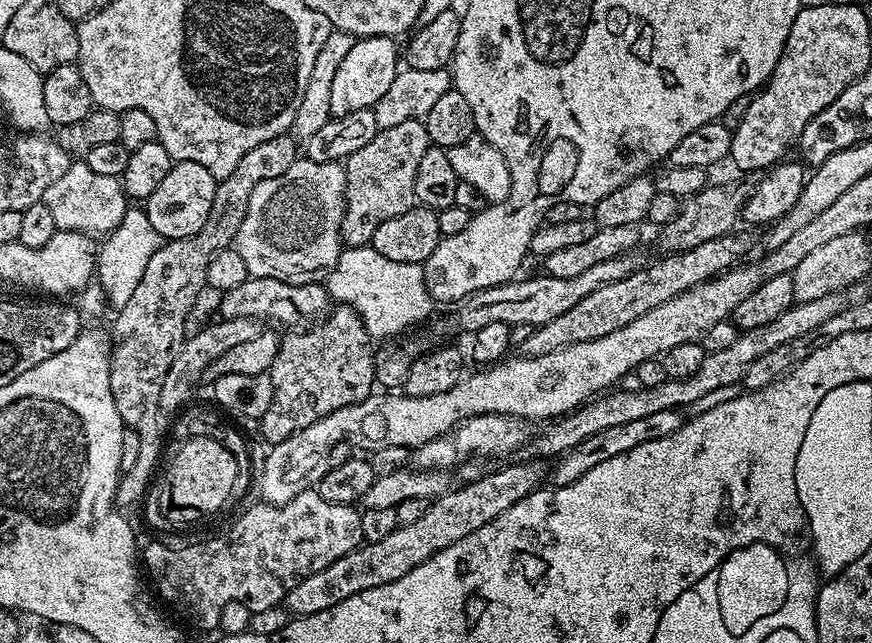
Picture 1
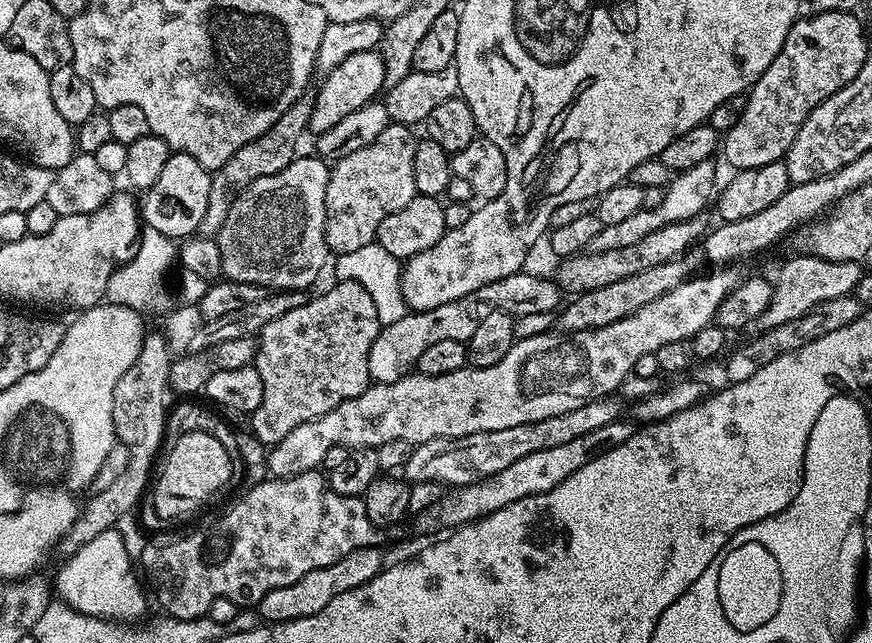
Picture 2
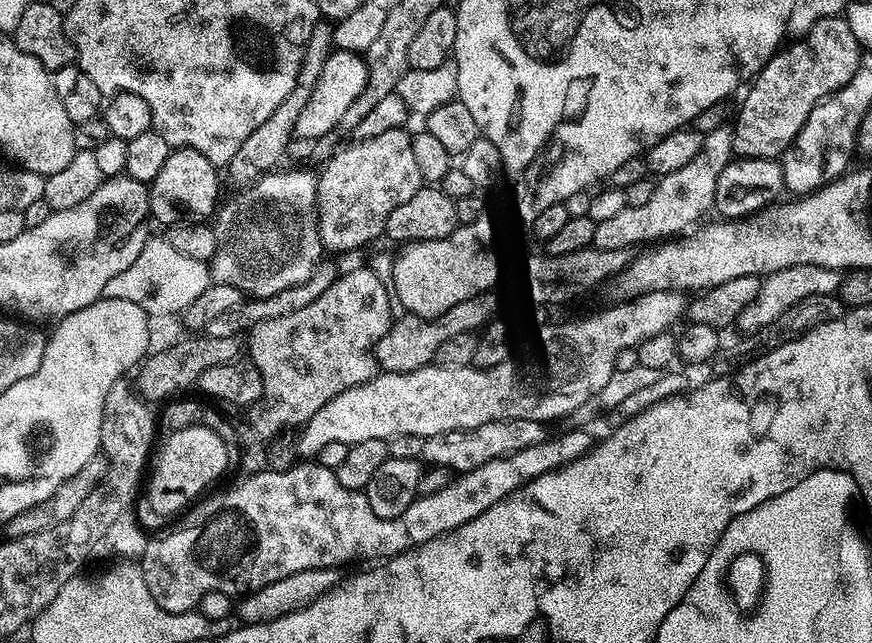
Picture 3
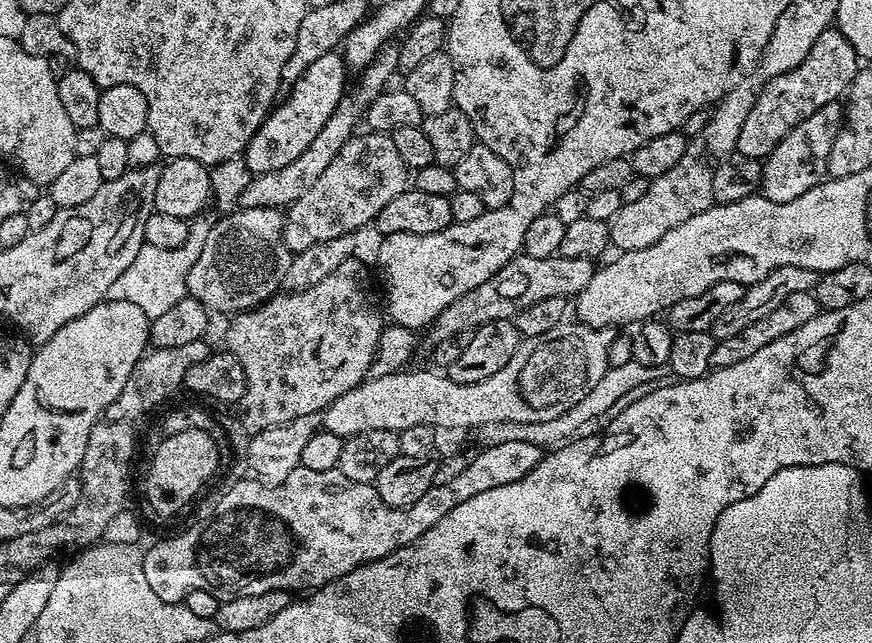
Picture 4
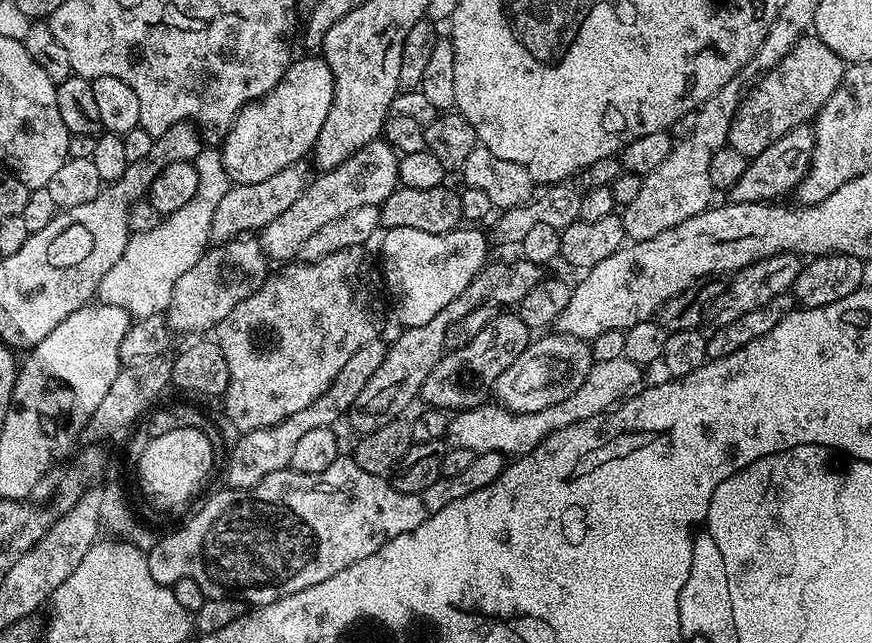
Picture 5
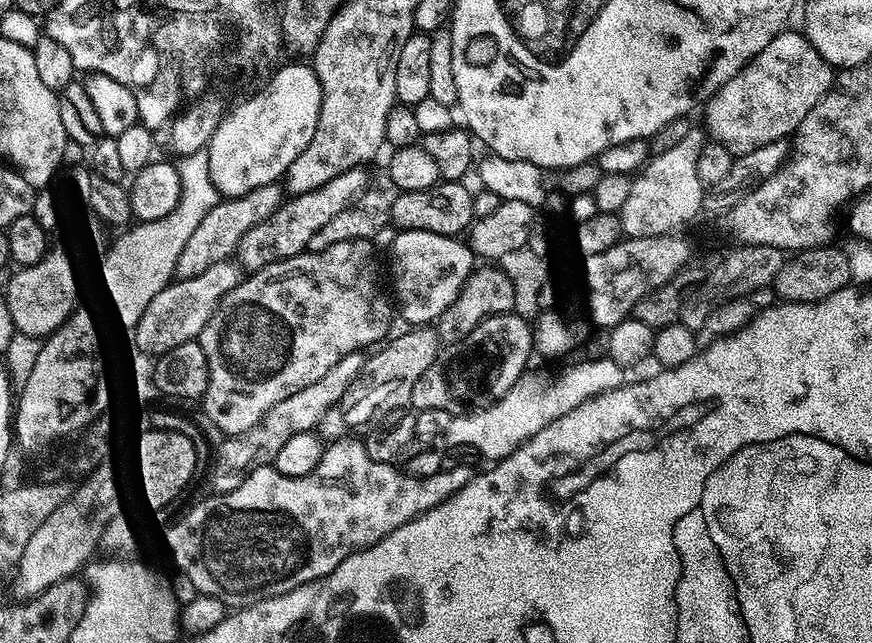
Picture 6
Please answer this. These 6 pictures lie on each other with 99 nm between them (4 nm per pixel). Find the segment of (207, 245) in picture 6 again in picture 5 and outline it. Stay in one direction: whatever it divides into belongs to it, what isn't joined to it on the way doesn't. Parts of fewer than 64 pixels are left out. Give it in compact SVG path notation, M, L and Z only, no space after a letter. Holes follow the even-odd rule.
M307 163L291 164L278 174L270 174L263 182L250 182L249 184L232 184L222 194L218 202L218 210L214 210L214 222L210 222L212 240L216 244L224 244L227 240L235 240L245 234L259 233L260 229L274 222L278 214L283 214L308 189L310 175L308 176Z

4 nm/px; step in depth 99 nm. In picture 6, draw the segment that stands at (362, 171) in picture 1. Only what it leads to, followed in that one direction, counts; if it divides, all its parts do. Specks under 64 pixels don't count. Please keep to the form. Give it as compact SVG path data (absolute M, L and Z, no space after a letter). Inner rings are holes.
M363 167L346 170L346 174L338 174L338 178L330 178L326 186L313 192L298 194L285 199L266 222L258 222L246 234L242 234L242 242L238 242L234 253L235 263L239 264L245 273L251 274L270 266L279 260L285 260L305 251L313 237L330 218L335 218L342 210L350 207L353 200L369 187L368 176Z

